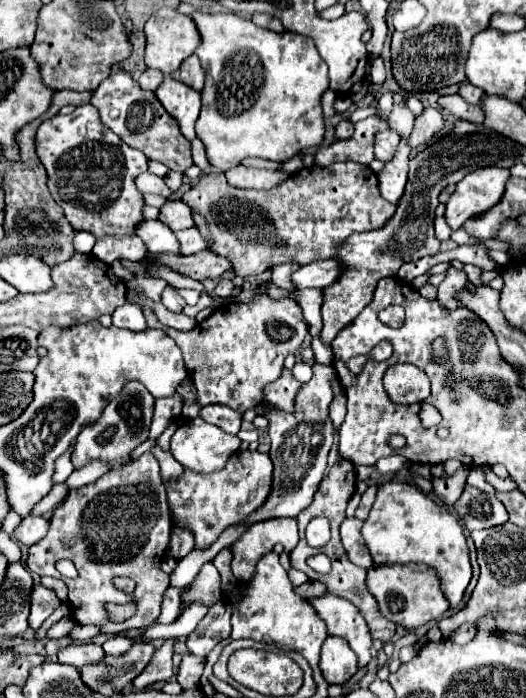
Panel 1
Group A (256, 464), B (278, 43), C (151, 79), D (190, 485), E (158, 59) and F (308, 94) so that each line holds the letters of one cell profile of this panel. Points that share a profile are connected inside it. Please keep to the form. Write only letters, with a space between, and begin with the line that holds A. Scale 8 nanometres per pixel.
A D
B F
C
E

